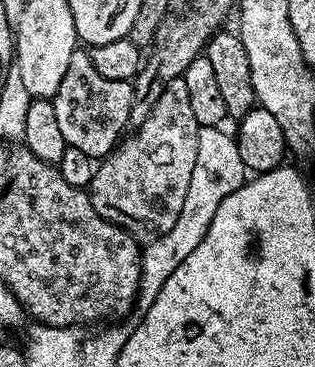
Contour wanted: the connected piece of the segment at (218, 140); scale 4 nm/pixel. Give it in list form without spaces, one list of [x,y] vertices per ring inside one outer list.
[[[201,127],[197,131],[197,150],[195,151],[195,171],[191,171],[191,187],[187,187],[187,199],[183,199],[183,211],[179,211],[179,219],[171,231],[154,236],[148,246],[144,246],[141,255],[141,288],[135,302],[138,310],[144,311],[155,303],[163,283],[171,279],[171,271],[203,243],[203,235],[207,235],[207,227],[211,227],[211,219],[215,219],[215,211],[219,211],[219,203],[227,199],[227,195],[235,192],[247,180],[247,170],[243,159],[239,159],[239,147],[232,136],[224,133],[221,127]]]

